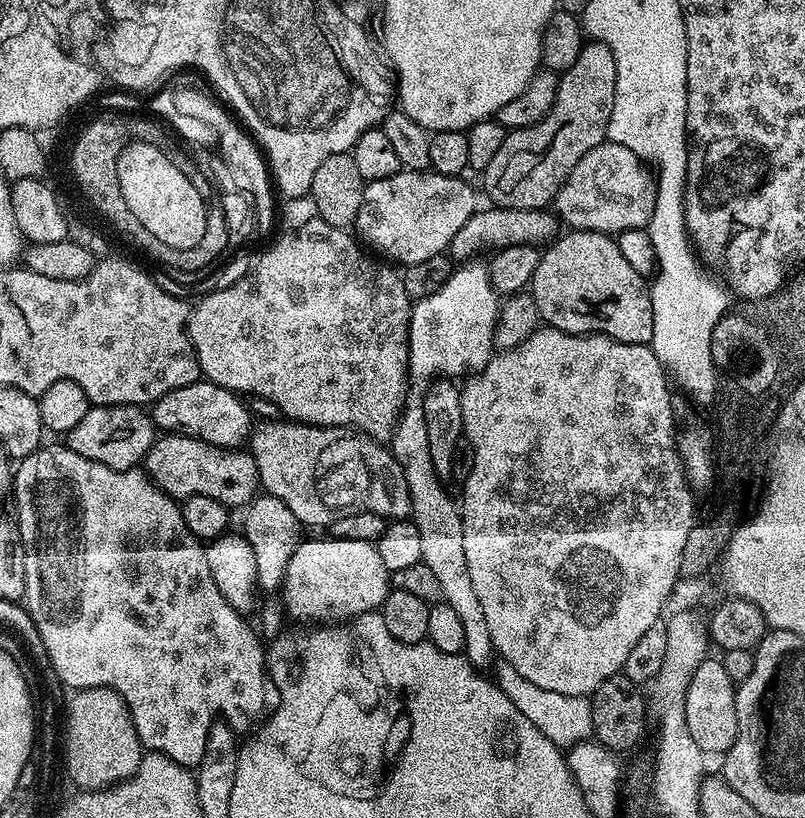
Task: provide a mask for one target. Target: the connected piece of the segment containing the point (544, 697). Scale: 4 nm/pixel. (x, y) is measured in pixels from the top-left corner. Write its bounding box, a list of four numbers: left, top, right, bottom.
[493,659,593,748]

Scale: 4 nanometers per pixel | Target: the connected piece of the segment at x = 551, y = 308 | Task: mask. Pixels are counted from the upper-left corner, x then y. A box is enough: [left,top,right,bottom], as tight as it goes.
[530,230,654,344]

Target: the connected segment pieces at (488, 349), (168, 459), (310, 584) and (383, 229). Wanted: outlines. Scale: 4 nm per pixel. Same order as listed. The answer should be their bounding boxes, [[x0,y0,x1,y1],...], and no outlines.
[[408,263,498,381],[142,435,260,510],[282,538,390,622],[354,170,477,266]]

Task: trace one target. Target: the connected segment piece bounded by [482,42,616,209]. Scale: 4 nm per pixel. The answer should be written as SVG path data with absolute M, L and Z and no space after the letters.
M599 42L585 43L581 48L574 66L570 66L559 77L558 94L554 98L554 106L550 106L550 114L546 114L534 126L514 128L502 142L498 154L490 161L490 166L482 173L484 188L493 205L498 208L541 208L547 209L555 201L558 190L566 182L566 178L578 166L578 162L594 146L605 143L606 129L610 122L610 114L614 108L614 82L616 71L614 60L608 49Z

